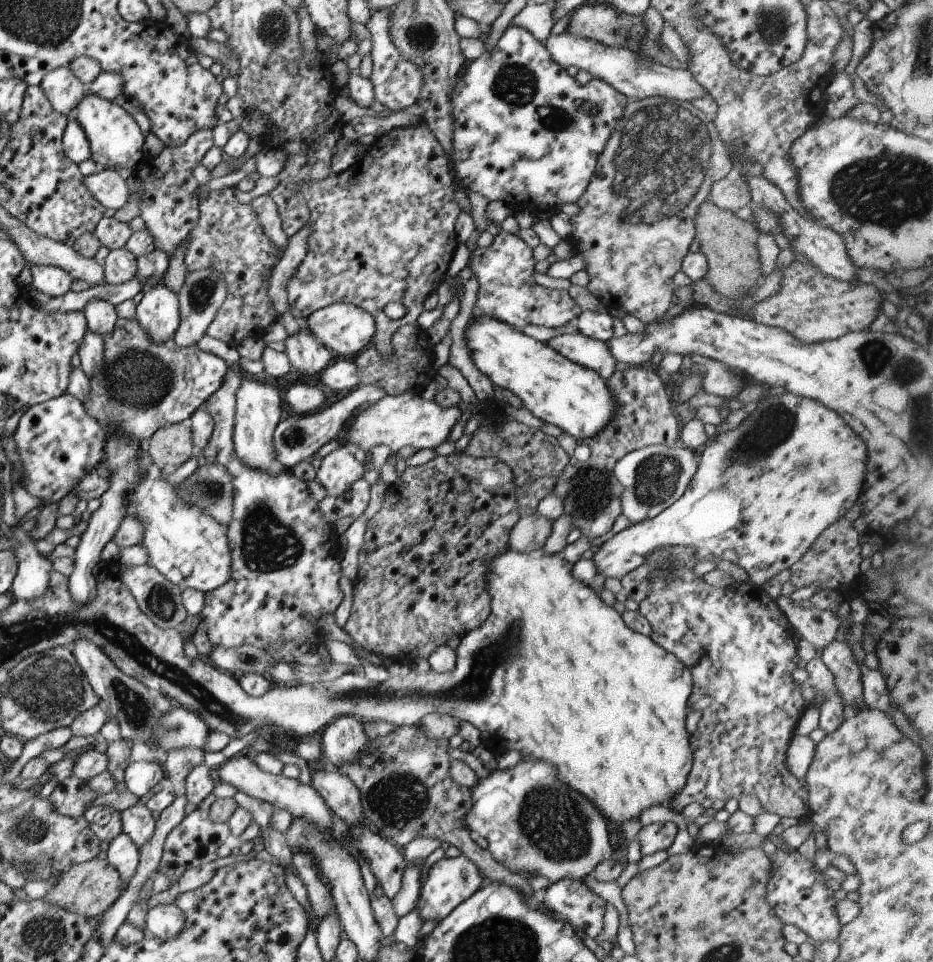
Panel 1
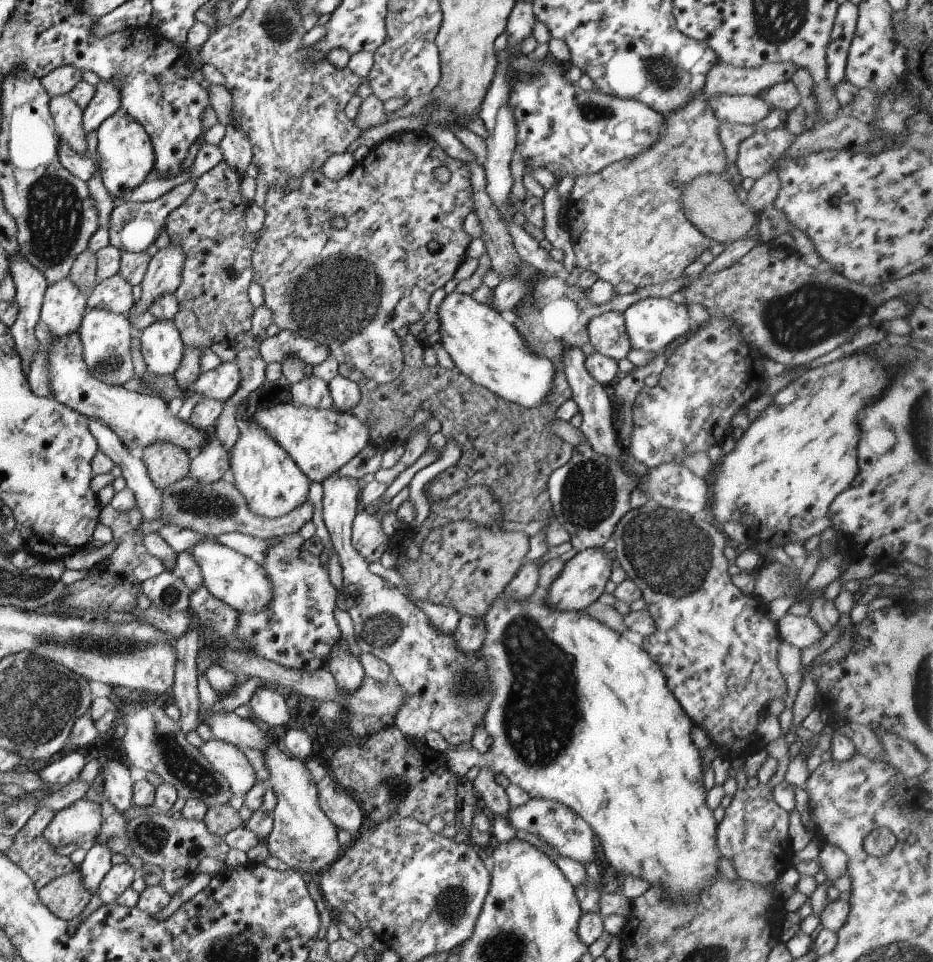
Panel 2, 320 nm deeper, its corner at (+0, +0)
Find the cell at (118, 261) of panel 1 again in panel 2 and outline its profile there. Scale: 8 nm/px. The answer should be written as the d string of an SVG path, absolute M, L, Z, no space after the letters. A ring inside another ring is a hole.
M116 273L96 284L87 296L87 309L102 309L114 314L127 315L132 307L132 287Z

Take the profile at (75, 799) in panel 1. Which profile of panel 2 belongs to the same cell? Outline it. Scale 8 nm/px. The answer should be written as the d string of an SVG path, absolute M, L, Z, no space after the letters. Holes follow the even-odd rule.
M41 806L37 808L31 817L21 829L13 836L13 845L11 847L11 853L8 851L6 854L9 855L9 860L13 861L16 866L19 866L31 882L33 882L33 887L36 891L39 891L47 882L62 876L67 875L69 872L77 869L77 866L73 865L67 858L59 858L53 849L44 841L42 837L42 831L45 826L52 820L55 816L55 812L51 812L49 808Z

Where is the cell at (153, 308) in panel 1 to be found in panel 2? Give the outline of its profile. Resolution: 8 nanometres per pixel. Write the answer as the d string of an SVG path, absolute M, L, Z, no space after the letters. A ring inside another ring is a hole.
M155 320L136 333L141 342L141 355L146 372L155 376L172 376L177 370L183 348L172 320Z

